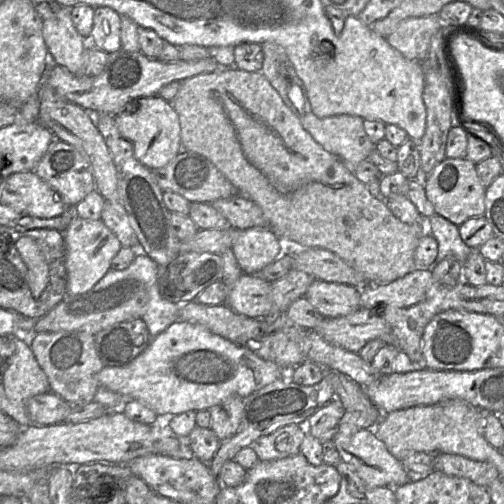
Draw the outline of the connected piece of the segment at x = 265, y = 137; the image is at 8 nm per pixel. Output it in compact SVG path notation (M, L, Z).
M221 67L213 72L201 73L184 79L181 81L177 95L172 100L172 105L179 116L181 144L185 152L194 152L207 158L238 189L240 195L246 196L255 202L262 209L268 221L268 226L276 236L282 239L285 249L289 249L291 244L299 244L304 248L329 250L361 273L369 285L388 284L415 270L414 254L420 238L427 232L426 219L422 223L407 224L396 218L384 199L379 200L373 197L367 186L346 168L340 158L327 152L313 139L304 129L299 118L286 106L277 91L260 71L248 72L236 67Z

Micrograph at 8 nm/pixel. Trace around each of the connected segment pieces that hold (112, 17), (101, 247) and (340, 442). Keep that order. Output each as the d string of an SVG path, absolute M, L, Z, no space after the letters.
M100 6L94 10L93 28L90 37L92 47L107 53L113 53L122 48L121 15L110 7Z
M75 217L63 235L66 245L67 295L87 293L110 270L113 258L122 247L121 243L101 219L85 220Z
M361 429L350 435L336 431L332 436L332 441L342 461L351 465L367 488L396 488L412 480L410 472L388 451L385 444L377 438L373 429Z

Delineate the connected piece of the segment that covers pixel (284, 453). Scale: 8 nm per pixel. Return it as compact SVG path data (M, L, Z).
M287 425L259 437L249 447L255 451L260 461L282 459L300 453L305 433L303 425Z

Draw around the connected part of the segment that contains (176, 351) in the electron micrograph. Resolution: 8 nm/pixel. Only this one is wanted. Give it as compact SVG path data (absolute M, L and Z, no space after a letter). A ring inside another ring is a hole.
M177 321L151 340L148 347L128 364L121 367L104 366L97 379L100 386L126 399L139 401L166 420L190 410L208 410L231 396L246 398L254 391L286 377L289 372L272 361L260 358L251 349L212 333L203 325Z

